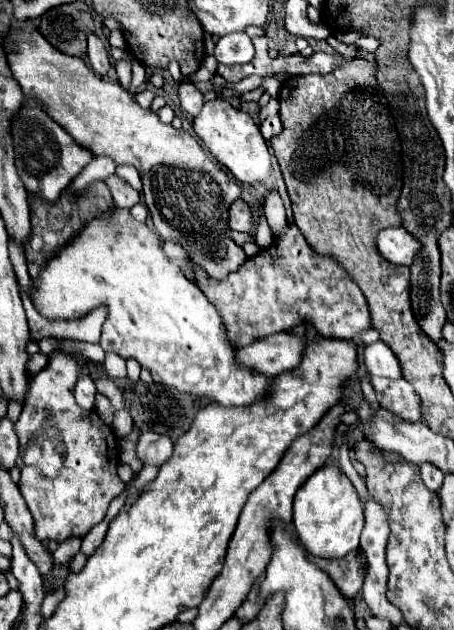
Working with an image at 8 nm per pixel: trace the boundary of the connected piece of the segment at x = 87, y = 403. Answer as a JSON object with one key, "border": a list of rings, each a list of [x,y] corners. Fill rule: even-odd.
{"border":[[[80,375],[78,381],[76,381],[76,403],[82,407],[82,409],[92,409],[94,407],[94,395],[96,395],[96,385],[94,381],[88,377],[88,375]]]}

